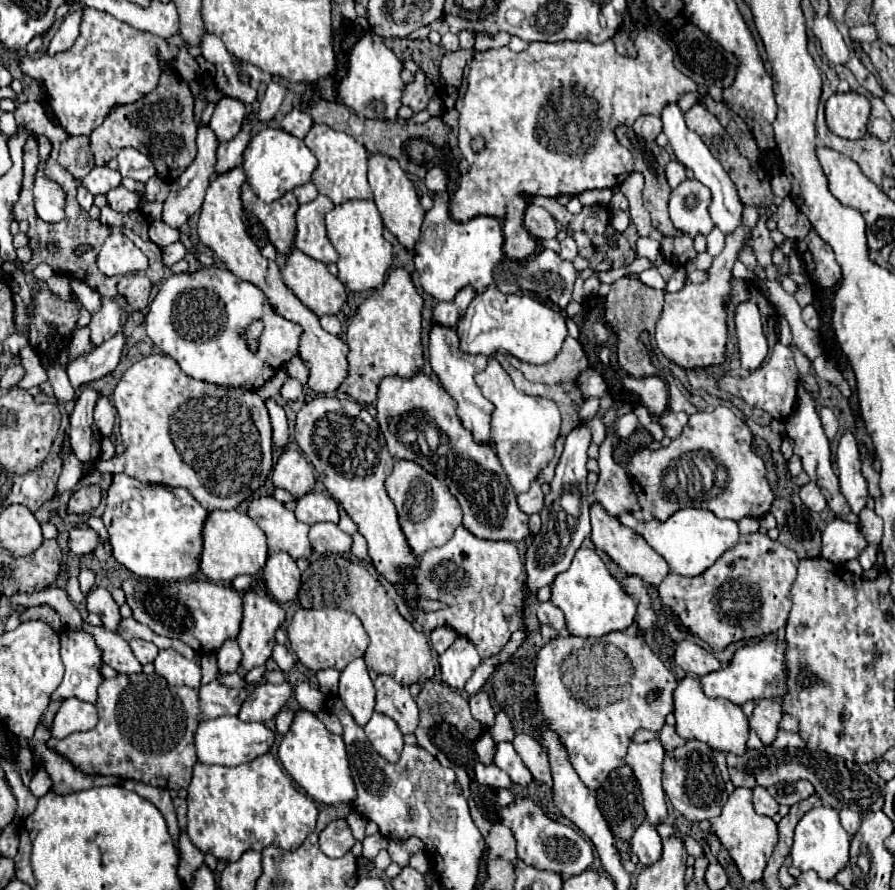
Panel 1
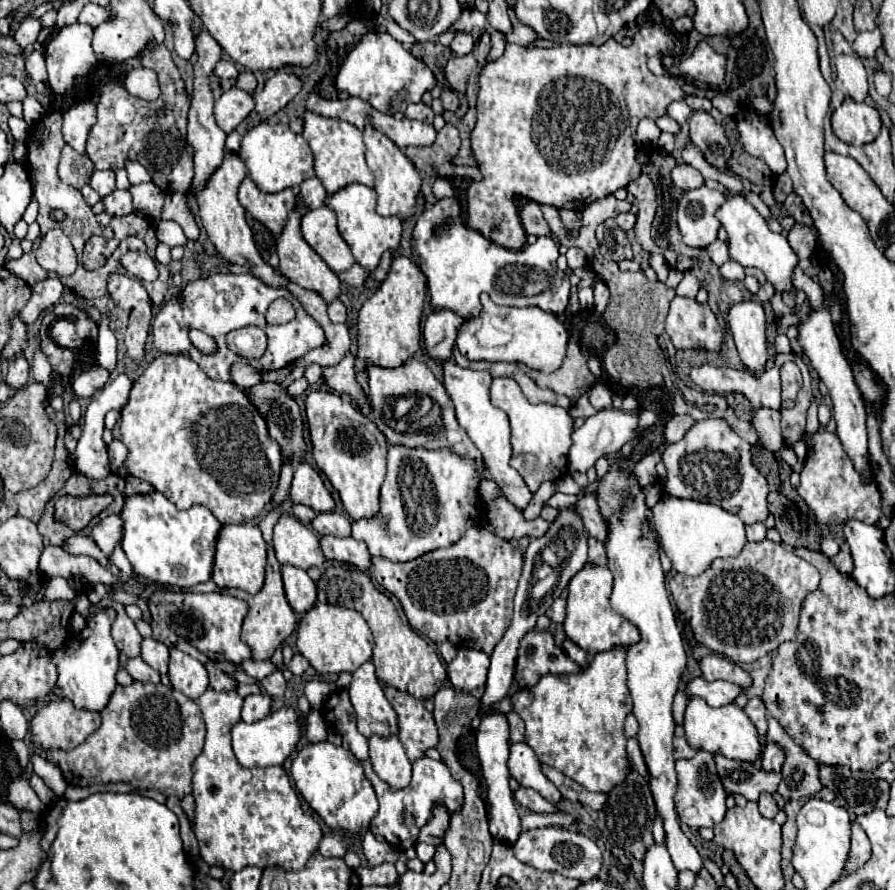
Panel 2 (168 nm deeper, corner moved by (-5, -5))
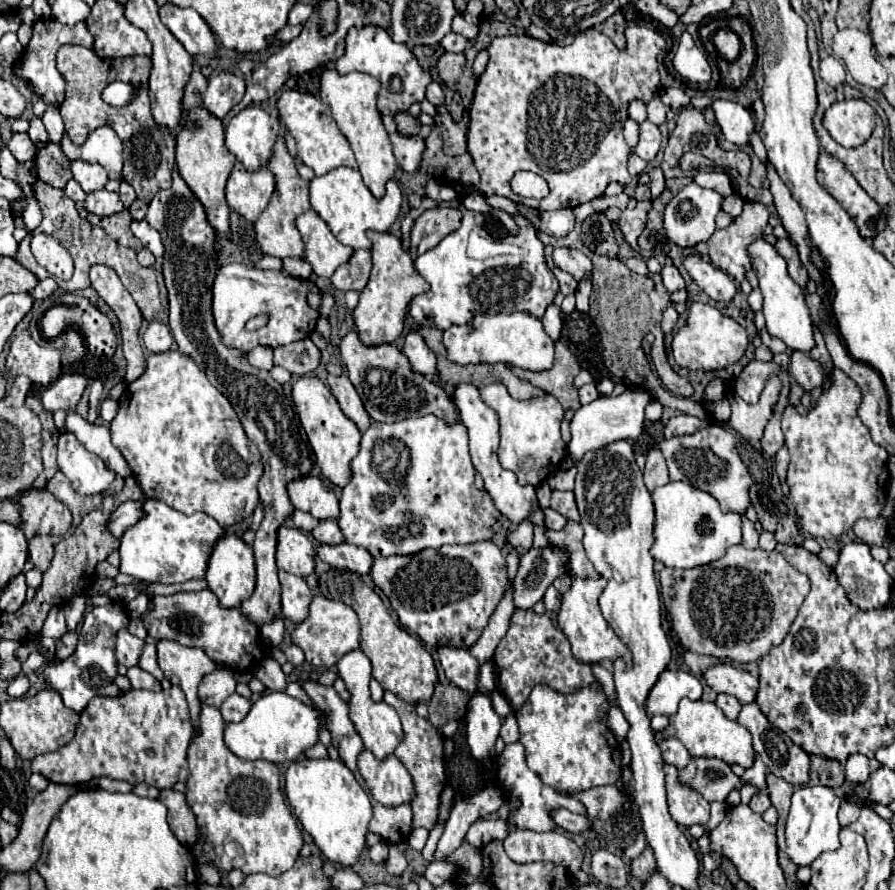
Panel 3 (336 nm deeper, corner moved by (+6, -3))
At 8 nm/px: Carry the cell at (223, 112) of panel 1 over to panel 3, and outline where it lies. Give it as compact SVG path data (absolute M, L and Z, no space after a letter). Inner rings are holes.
M219 73L209 79L209 87L203 93L203 107L217 119L223 119L233 105L245 95L245 81L233 73Z

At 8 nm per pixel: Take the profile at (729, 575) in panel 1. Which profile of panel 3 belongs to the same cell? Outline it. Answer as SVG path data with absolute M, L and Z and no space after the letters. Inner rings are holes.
M733 545L725 557L693 569L663 569L661 595L671 613L673 631L681 645L693 653L751 663L779 645L803 599L809 593L809 577L799 573L777 551L745 549Z

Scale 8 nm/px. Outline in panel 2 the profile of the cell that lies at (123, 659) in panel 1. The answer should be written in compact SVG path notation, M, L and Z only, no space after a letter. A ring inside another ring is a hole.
M140 657L128 659L126 671L128 671L136 681L140 681L140 683L154 683L154 685L160 683L160 673L154 671L150 665L146 665Z

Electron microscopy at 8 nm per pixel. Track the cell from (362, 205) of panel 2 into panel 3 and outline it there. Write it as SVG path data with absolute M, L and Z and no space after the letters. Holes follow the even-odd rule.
M339 167L321 177L315 177L309 185L309 193L311 193L311 207L329 225L335 239L347 247L353 247L355 251L371 249L367 231L373 229L377 233L387 233L389 227L395 223L401 205L401 191L395 181L387 183L387 193L383 199L375 199L371 191L363 185L361 173L349 167Z

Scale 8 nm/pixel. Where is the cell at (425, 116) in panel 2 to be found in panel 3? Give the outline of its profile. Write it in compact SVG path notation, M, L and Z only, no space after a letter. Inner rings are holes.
M397 113L395 115L395 123L397 123L397 129L405 135L417 135L419 129L421 129L421 123L417 117L411 117L409 113Z

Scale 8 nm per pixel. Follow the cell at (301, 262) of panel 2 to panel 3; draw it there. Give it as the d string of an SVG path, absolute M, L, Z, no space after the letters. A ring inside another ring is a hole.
M279 137L275 149L273 149L273 159L269 163L269 169L275 173L277 179L277 187L275 193L267 205L267 209L261 213L261 217L255 223L255 235L257 235L257 243L261 247L261 251L265 255L273 255L279 259L305 259L305 245L301 241L301 235L295 227L295 217L303 211L307 211L309 205L309 185L299 177L291 155L285 149L283 139Z

